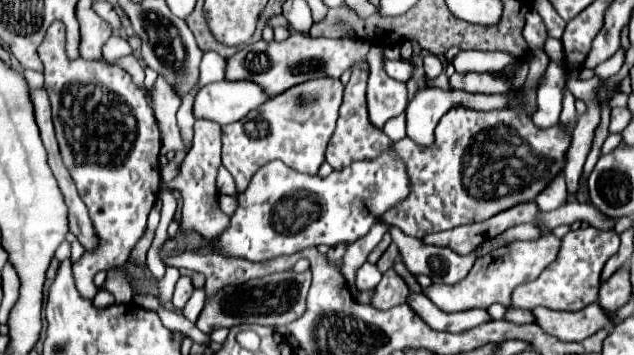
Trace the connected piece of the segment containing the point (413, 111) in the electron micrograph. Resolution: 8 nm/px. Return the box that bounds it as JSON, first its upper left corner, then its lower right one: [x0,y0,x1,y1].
[405,88,511,146]

